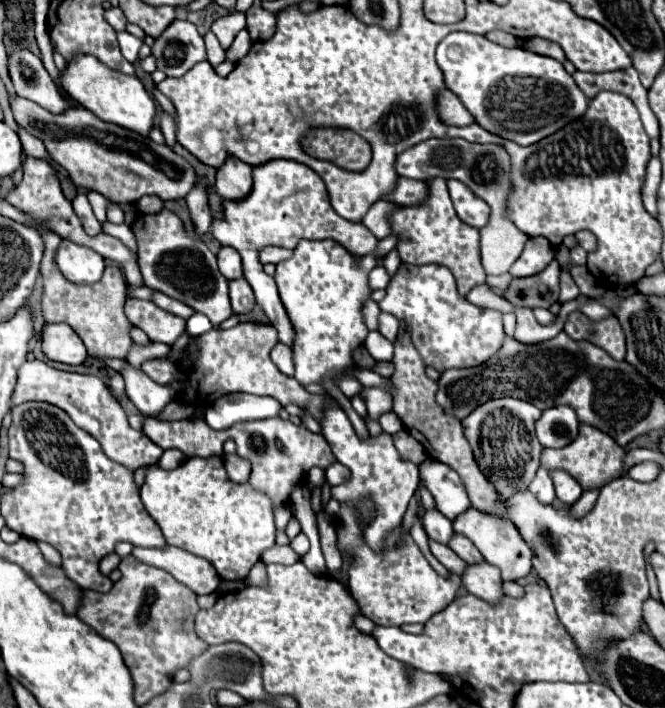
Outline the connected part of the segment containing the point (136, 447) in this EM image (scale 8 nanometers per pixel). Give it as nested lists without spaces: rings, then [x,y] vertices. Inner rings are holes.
[[[37,359],[27,361],[21,367],[21,373],[11,397],[11,405],[21,405],[27,401],[47,401],[65,409],[77,427],[89,431],[101,443],[107,457],[119,461],[121,465],[127,465],[129,469],[137,469],[141,465],[153,465],[163,453],[163,449],[159,445],[153,445],[153,441],[143,431],[135,431],[129,427],[127,415],[121,403],[115,401],[105,381],[95,375],[59,371]]]

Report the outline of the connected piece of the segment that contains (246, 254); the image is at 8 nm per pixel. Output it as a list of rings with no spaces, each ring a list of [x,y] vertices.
[[[271,159],[267,163],[255,165],[253,167],[253,187],[251,187],[249,195],[239,199],[239,201],[223,199],[223,211],[221,213],[223,213],[221,217],[213,219],[213,231],[211,233],[221,245],[229,245],[229,247],[237,249],[239,255],[243,257],[243,275],[249,281],[249,285],[253,287],[257,305],[265,311],[265,315],[269,317],[269,323],[279,331],[279,341],[285,343],[285,345],[291,345],[291,321],[287,321],[287,313],[283,313],[283,303],[279,301],[275,281],[271,281],[271,277],[263,271],[263,265],[259,261],[259,249],[265,247],[265,245],[277,245],[277,247],[293,249],[299,239],[335,239],[355,255],[369,255],[379,247],[379,239],[363,223],[351,223],[351,221],[343,219],[341,215],[335,213],[335,209],[329,203],[329,193],[327,193],[323,179],[311,167],[301,165],[297,161]]]

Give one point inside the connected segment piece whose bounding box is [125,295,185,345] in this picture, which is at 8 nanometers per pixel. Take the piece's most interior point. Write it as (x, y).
(161, 326)

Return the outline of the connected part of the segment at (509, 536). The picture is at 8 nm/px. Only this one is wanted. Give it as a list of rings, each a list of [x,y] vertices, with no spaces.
[[[471,505],[467,511],[463,511],[453,521],[453,529],[455,529],[455,533],[461,533],[461,535],[469,537],[473,541],[473,545],[483,553],[487,563],[501,569],[503,581],[517,581],[519,577],[525,577],[531,571],[533,551],[527,545],[527,541],[521,537],[519,529],[513,521],[503,519],[503,517],[495,517],[495,515],[485,513],[485,511],[479,511]]]

